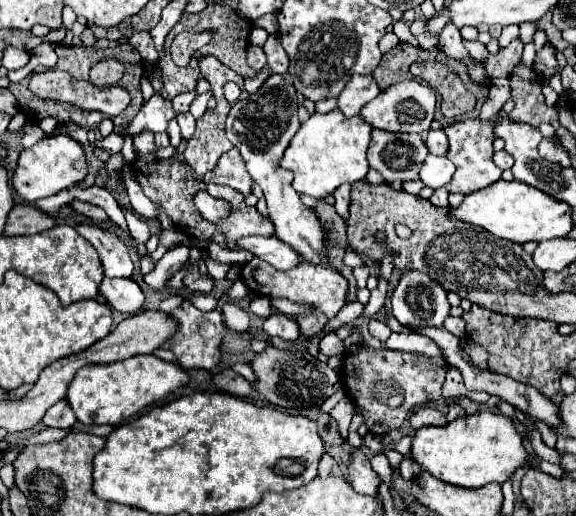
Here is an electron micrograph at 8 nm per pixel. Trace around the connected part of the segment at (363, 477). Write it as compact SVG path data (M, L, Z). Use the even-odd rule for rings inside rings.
M361 450L353 452L353 458L351 458L351 464L349 464L347 476L353 480L353 488L355 488L359 494L379 496L379 484L381 484L383 480L371 470L369 458L367 458Z

